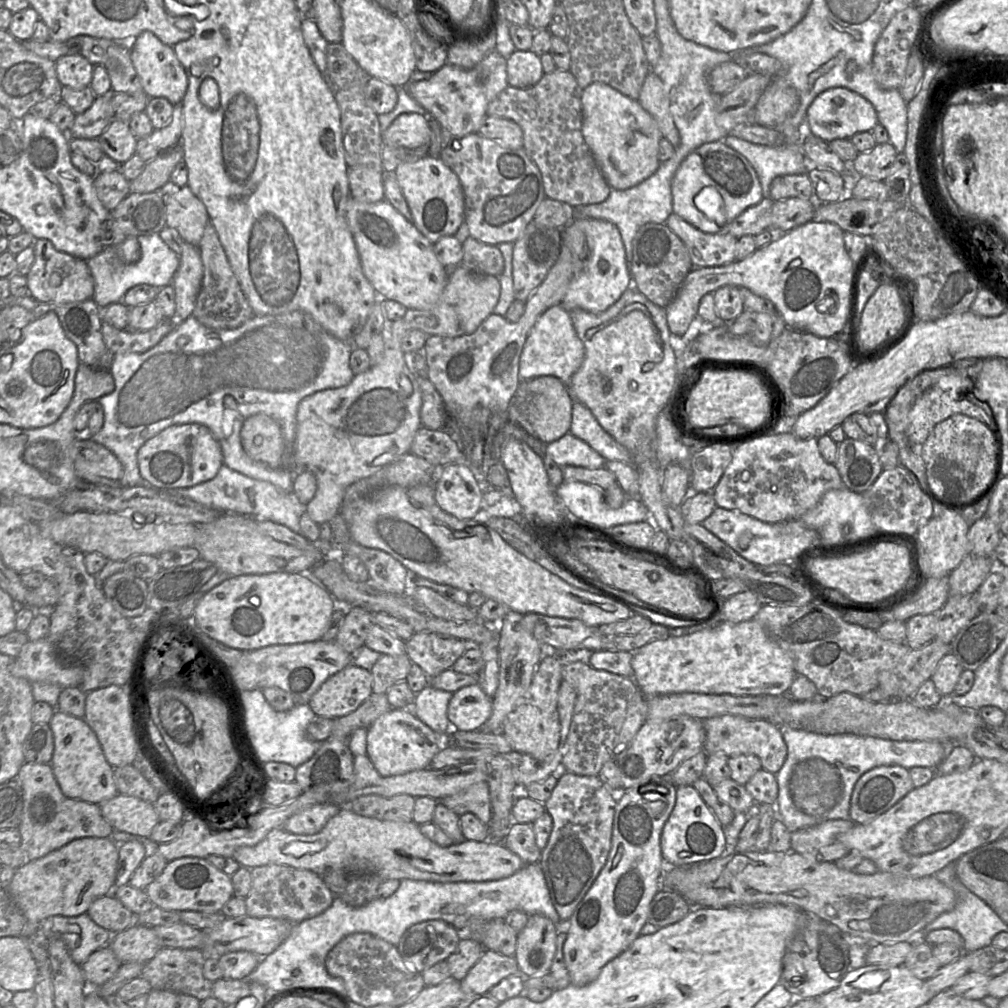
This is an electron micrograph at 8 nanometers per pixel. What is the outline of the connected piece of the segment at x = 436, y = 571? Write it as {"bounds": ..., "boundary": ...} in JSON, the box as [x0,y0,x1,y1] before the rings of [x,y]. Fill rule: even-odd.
{"bounds":[348,481,637,627],"boundary":[[[435,481],[430,484],[418,485],[410,488],[403,488],[397,485],[390,485],[376,489],[363,499],[363,505],[361,506],[357,514],[355,514],[354,518],[352,519],[352,522],[348,524],[348,529],[351,534],[351,537],[355,542],[362,546],[368,548],[376,548],[390,554],[409,570],[411,576],[419,576],[437,582],[439,584],[445,584],[455,588],[459,588],[466,591],[469,594],[472,592],[479,592],[483,594],[487,599],[494,599],[500,603],[503,603],[508,610],[515,611],[521,614],[537,613],[551,617],[577,619],[588,626],[595,627],[609,626],[614,624],[615,622],[626,620],[633,614],[637,614],[632,609],[625,607],[624,605],[617,603],[598,593],[595,594],[593,592],[585,591],[568,584],[560,577],[549,572],[540,564],[529,559],[528,557],[520,553],[518,550],[516,550],[514,547],[512,547],[507,541],[505,541],[502,538],[502,536],[497,531],[487,526],[481,520],[481,517],[470,520],[460,520],[454,517],[453,515],[445,512],[439,507],[439,505],[435,501],[434,492]]]}

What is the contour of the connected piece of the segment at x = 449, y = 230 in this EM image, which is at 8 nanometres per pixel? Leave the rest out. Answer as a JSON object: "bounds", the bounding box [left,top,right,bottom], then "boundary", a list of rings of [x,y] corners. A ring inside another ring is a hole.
{"bounds":[395,155,465,244],"boundary":[[[425,155],[416,161],[399,164],[395,178],[407,201],[413,224],[433,244],[441,237],[454,235],[464,221],[465,202],[458,176],[438,156]]]}

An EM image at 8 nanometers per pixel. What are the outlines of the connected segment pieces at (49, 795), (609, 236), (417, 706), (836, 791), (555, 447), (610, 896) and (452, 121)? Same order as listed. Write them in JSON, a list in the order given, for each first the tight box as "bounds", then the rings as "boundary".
[{"bounds":[17,762,114,861],"boundary":[[[24,762],[17,778],[23,790],[23,809],[18,829],[20,848],[26,861],[44,857],[75,839],[106,838],[114,831],[102,815],[99,805],[71,799],[63,794],[50,763]]]},{"bounds":[561,217,632,313],"boundary":[[[576,217],[562,229],[562,245],[567,245],[574,254],[580,256],[583,252],[586,256],[581,271],[571,282],[561,303],[568,311],[583,309],[601,313],[632,287],[632,276],[626,260],[624,243],[619,229],[613,223]]]},{"bounds":[410,685,454,737],"boundary":[[[428,685],[416,694],[410,710],[439,737],[443,737],[454,730],[447,717],[448,704],[452,695],[452,692],[439,690]]]},{"bounds":[775,727,944,833],"boundary":[[[779,727],[787,746],[787,756],[775,774],[778,784],[777,817],[792,833],[827,820],[850,819],[850,800],[858,779],[868,770],[883,765],[899,765],[907,769],[928,767],[937,769],[943,761],[944,747],[940,741],[896,741],[856,734],[825,735],[791,727]]]},{"bounds":[545,432,607,469],"boundary":[[[570,432],[545,445],[546,456],[550,456],[560,467],[576,466],[598,469],[604,467],[607,462],[589,444]]]},{"bounds":[564,776,676,987],"boundary":[[[670,776],[652,777],[639,786],[621,790],[615,807],[612,843],[606,863],[588,890],[584,898],[575,908],[571,918],[565,923],[567,939],[564,943],[564,962],[567,967],[570,984],[584,987],[599,976],[602,968],[612,959],[627,950],[639,936],[643,925],[648,922],[649,905],[660,890],[661,879],[666,870],[662,857],[660,838],[663,826],[669,818],[675,802],[676,788]]]},{"bounds":[402,50,507,149],"boundary":[[[494,50],[471,69],[446,63],[430,78],[402,87],[407,87],[410,96],[426,109],[429,117],[439,122],[443,149],[452,140],[478,133],[490,102],[507,86],[507,59]]]}]

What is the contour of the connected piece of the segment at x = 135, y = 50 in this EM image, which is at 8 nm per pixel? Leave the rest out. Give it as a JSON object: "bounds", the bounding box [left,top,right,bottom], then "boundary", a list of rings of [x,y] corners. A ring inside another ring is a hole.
{"bounds":[128,31,188,105],"boundary":[[[150,31],[142,32],[128,43],[131,60],[144,93],[149,98],[165,98],[172,105],[182,102],[188,88],[188,77],[174,48],[164,44]]]}

